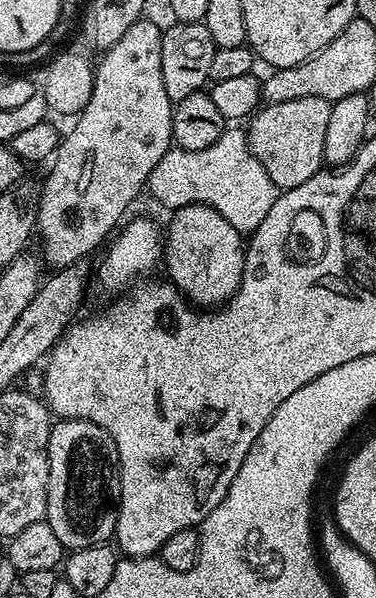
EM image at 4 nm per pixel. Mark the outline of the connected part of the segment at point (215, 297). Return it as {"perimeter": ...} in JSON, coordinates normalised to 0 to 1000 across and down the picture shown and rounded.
{"perimeter":[[[505,339],[489,346],[468,346],[452,355],[455,368],[439,380],[439,405],[434,410],[431,438],[444,440],[441,465],[463,473],[468,483],[489,493],[500,507],[532,517],[569,517],[636,488],[652,450],[652,400],[577,349],[543,339]]]}

